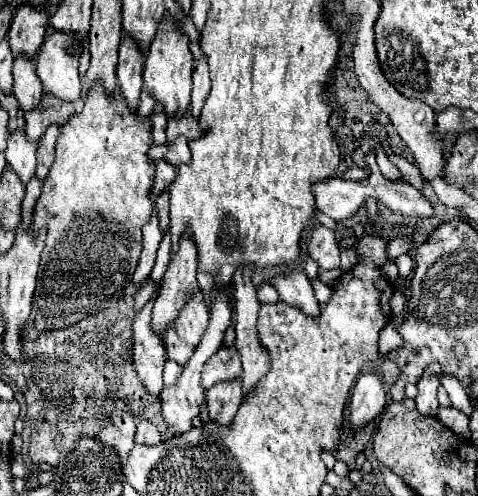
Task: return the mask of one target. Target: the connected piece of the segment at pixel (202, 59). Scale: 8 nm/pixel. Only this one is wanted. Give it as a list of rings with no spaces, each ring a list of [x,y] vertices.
[[[191,43],[191,51],[195,55],[195,71],[193,71],[193,93],[191,93],[191,111],[195,117],[199,117],[203,99],[207,99],[211,91],[209,81],[209,69],[207,69],[207,57],[203,55],[199,43]]]

